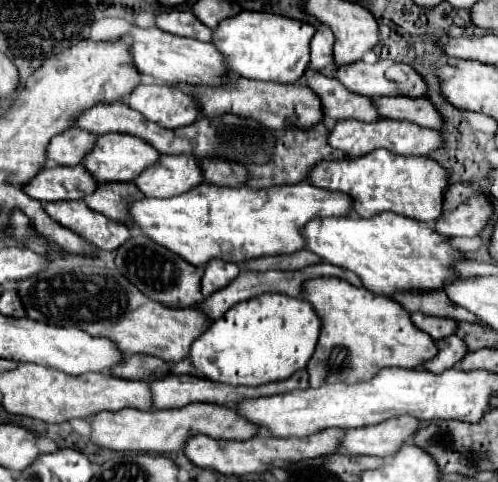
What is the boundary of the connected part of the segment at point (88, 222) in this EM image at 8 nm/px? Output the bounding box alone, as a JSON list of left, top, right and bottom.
[43,200,131,250]

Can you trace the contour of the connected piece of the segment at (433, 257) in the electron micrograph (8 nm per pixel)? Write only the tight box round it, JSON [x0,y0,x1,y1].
[301,212,463,296]

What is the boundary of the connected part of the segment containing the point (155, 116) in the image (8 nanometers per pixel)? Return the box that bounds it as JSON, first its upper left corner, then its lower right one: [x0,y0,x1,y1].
[127,84,199,130]

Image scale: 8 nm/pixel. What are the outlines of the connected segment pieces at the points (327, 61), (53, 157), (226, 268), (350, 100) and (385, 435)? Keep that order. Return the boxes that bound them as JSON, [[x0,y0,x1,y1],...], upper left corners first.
[[311,26,333,70],[47,128,95,166],[201,258,239,296],[307,70,379,120],[339,416,419,456]]

